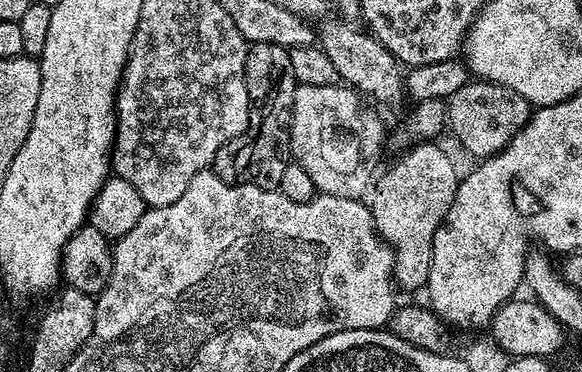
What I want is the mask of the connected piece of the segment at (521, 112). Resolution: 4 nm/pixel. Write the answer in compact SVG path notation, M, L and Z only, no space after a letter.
M471 80L464 82L447 98L448 121L447 129L452 130L454 137L460 141L460 146L468 154L473 154L476 160L491 158L500 150L504 150L516 133L528 123L533 107L518 92L506 88L502 84Z

